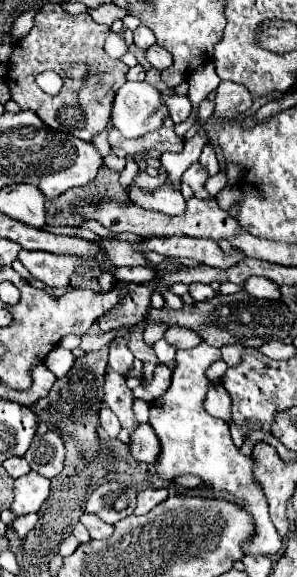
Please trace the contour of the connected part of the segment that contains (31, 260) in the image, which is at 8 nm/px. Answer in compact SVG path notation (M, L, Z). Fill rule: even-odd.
M22 249L18 259L40 281L48 287L68 287L70 275L78 271L78 267L98 267L92 261L68 257L68 255L50 255L44 251L28 251Z

